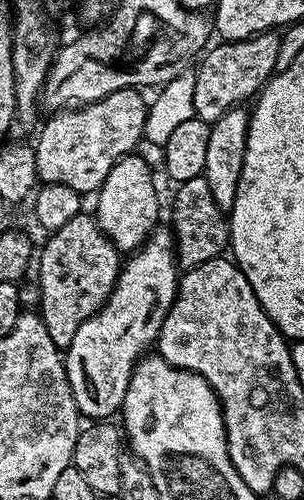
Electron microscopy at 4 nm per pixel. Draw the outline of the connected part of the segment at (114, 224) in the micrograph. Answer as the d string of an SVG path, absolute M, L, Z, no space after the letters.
M132 152L123 158L105 176L103 186L94 199L93 217L109 240L121 252L134 252L142 246L151 231L160 225L159 194L155 191L152 167L138 153Z

